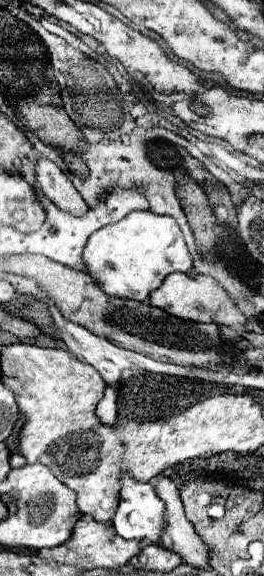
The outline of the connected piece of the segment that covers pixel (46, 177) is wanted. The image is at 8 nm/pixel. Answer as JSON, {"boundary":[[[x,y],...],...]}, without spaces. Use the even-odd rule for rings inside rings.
{"boundary":[[[38,159],[36,165],[36,177],[38,177],[38,189],[58,207],[66,213],[72,213],[74,217],[82,217],[88,211],[88,205],[80,197],[80,193],[74,189],[70,179],[62,173],[60,167],[56,167],[48,159]]]}

